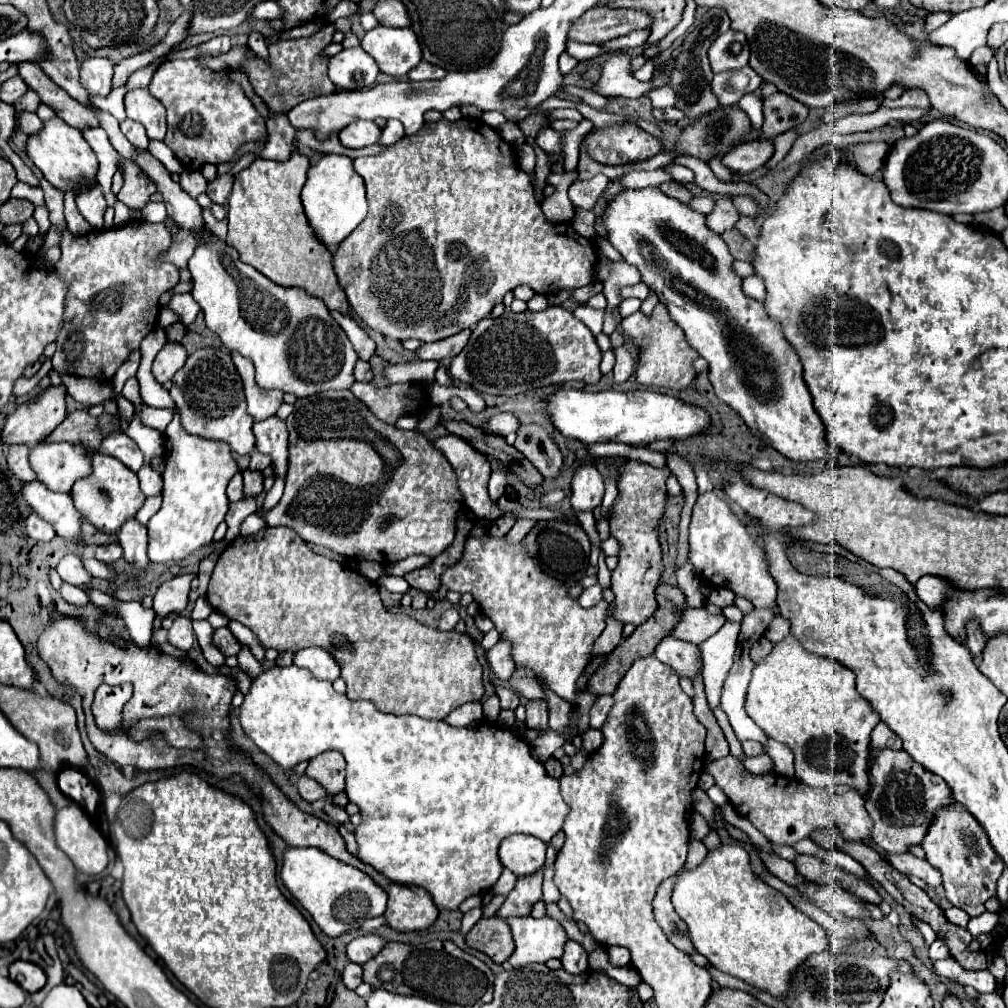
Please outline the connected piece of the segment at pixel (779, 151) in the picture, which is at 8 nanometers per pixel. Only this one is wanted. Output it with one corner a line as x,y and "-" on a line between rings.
788,130
788,132
776,136
776,138
774,138
774,148
776,148
776,152
774,152
772,160
770,160
766,166
768,166
768,168
776,166
776,164
788,154
788,150
792,148
792,144
794,144
796,138
798,138
798,132
796,132
796,130

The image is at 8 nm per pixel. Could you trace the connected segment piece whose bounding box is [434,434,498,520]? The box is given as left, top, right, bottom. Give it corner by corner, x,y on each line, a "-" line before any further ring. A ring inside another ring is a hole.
448,434
434,440
436,448
442,448
444,456
458,474
458,488
464,496
464,504
478,516
492,520
498,516
498,508
488,498
488,480
492,474
490,462
484,454
476,452
468,440

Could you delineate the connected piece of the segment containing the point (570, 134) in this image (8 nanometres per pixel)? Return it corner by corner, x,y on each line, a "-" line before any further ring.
564,130
562,132
562,150
564,150
564,170
570,172
576,169
578,164
578,156
580,156
580,142
582,142
582,134
576,130

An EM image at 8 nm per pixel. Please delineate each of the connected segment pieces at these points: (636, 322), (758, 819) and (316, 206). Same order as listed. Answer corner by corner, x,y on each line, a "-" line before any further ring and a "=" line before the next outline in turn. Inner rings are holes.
660,302
652,316
646,316
644,312
636,312
628,318
622,320
620,330
626,338
630,338
638,346
638,368
636,368
636,380
644,386
658,386
658,388
674,388
682,390
688,388
694,378
694,360
698,358
698,352
686,344
682,328
670,318
668,308
-
646,338
648,338
648,348
646,348
=
728,754
726,758
720,758
720,760
712,760
712,762
706,762
704,770
708,774
714,776
716,784
726,792
730,804
736,808
738,814
742,814
744,818
748,818
772,844
776,846
794,846
796,842
804,840
804,838
810,838
810,834
814,830
820,830
820,828
838,828
842,838
848,840
848,842
858,842
858,844
868,844
872,842
872,818
868,816
868,812
864,810
864,800
862,796
856,792
856,790
848,790
844,794
834,794
830,788
812,788
812,786
806,786
802,784
800,780
796,778
788,778
788,776
780,776
780,774
752,774
744,768
742,760
=
326,154
308,170
308,180
302,190
302,206
312,230
322,236
328,248
338,246
366,216
366,192
362,176
352,168
348,156

